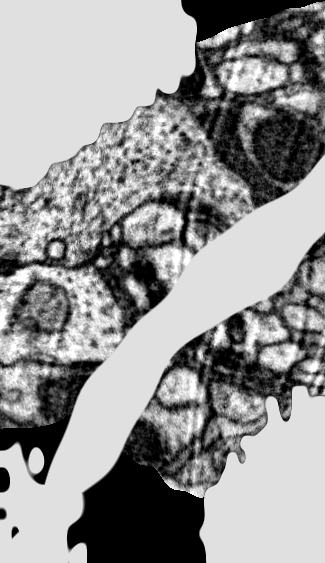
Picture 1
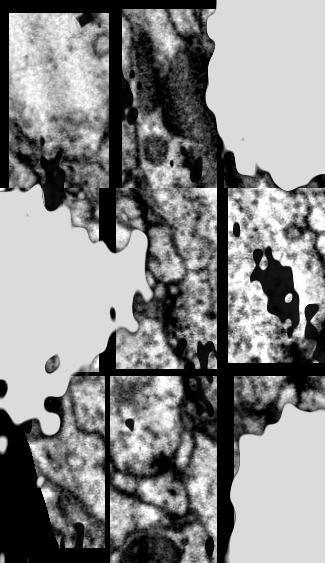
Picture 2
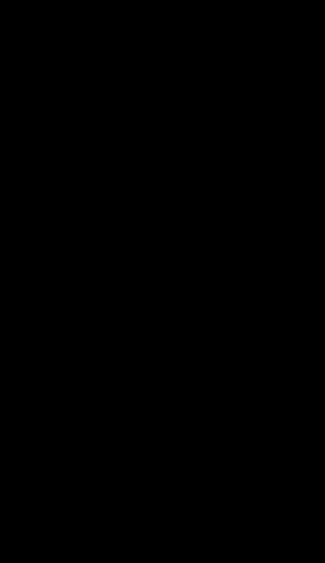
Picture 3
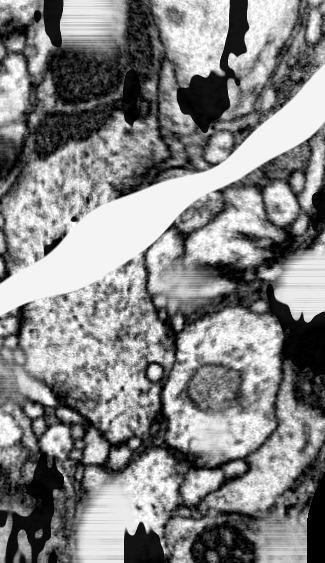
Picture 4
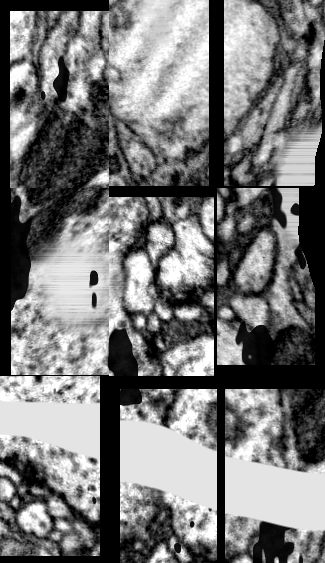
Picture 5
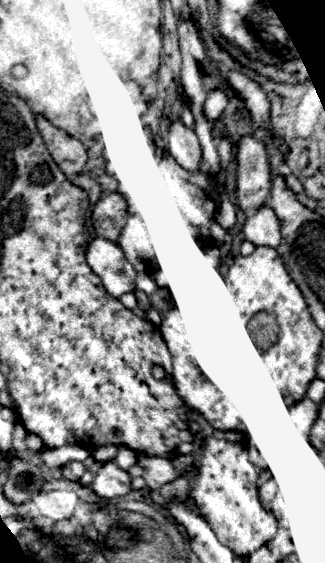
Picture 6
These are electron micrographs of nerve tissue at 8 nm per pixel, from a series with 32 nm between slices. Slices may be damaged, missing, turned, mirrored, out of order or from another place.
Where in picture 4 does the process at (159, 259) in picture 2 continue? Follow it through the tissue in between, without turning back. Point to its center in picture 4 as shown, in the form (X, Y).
(165, 255)

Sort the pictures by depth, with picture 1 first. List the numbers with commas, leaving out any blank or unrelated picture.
1, 4, 6, 5, 2

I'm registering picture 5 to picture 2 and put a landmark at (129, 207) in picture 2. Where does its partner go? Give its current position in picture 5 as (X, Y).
(157, 236)

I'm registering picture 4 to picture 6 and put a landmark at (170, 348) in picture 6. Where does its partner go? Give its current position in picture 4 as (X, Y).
(177, 355)

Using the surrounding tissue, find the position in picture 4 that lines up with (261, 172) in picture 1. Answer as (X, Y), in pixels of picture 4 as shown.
(107, 96)

